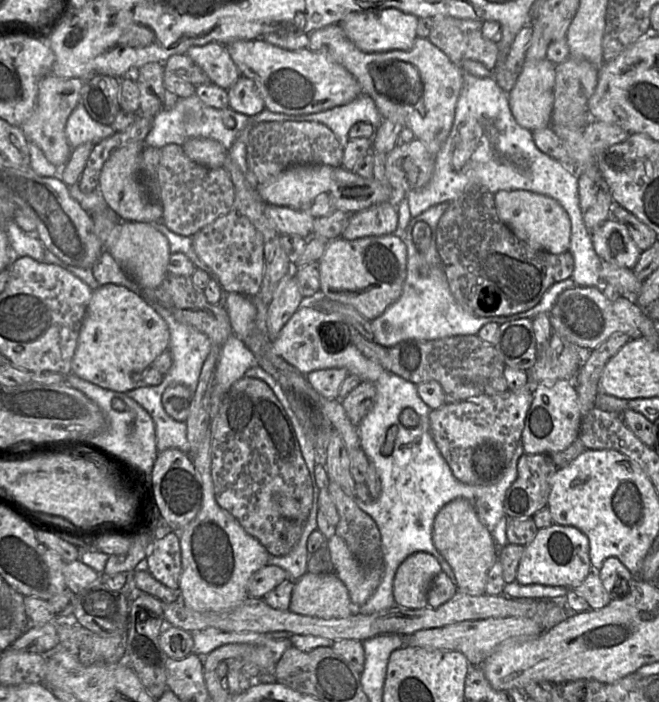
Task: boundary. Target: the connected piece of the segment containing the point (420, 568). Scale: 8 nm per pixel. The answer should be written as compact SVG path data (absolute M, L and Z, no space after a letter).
M416 552L407 557L397 569L393 594L396 605L408 609L428 606L427 594L430 585L442 572L439 561L427 552Z

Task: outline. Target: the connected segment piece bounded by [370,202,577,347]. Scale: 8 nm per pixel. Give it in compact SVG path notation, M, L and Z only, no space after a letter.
M444 202L411 218L402 240L407 248L407 273L402 293L379 317L370 321L375 343L392 347L408 339L429 341L458 335L477 335L481 327L490 322L501 325L518 319L533 319L539 313L549 313L563 291L577 286L571 278L557 282L544 293L536 306L525 312L509 316L473 316L454 299L436 246L437 224L448 206L449 202Z

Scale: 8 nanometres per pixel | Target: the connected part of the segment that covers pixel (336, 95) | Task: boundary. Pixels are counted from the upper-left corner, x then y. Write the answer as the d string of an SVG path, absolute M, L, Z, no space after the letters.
M263 39L237 40L225 45L241 75L254 81L265 108L287 115L312 114L350 103L360 94L355 77L326 50L286 50Z

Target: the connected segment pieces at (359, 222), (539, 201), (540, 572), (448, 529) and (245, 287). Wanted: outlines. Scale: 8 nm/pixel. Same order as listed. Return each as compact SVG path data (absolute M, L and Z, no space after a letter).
M381 202L367 209L352 213L341 237L355 240L368 236L393 234L398 225L398 206Z
M501 190L494 197L500 220L530 248L552 254L569 250L571 222L568 213L558 201L528 190Z
M552 524L539 529L535 538L524 546L515 582L520 585L539 584L575 589L592 571L589 559L589 541L586 535L573 526Z
M456 498L442 507L434 521L432 540L453 569L458 591L471 596L486 594L488 572L498 560L500 548L497 547L492 533L480 521L469 500Z
M231 209L228 214L217 218L191 237L195 253L213 271L226 293L236 292L249 297L254 297L259 293L264 271L264 241L262 234L246 216Z

